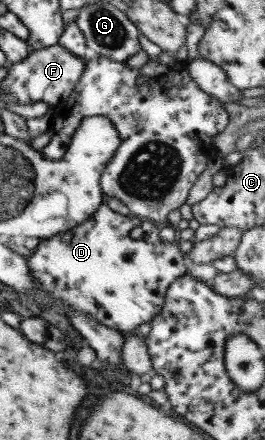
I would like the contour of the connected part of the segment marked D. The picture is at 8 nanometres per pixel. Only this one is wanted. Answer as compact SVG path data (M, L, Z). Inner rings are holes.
M101 203L85 222L75 228L39 239L32 255L25 257L29 275L35 279L37 287L49 291L53 299L61 299L61 303L91 315L101 325L113 328L122 335L135 330L143 322L150 322L160 312L167 287L179 276L186 274L191 265L192 260L179 250L177 241L163 242L159 239L158 232L154 221L133 214L115 213ZM134 226L142 228L143 235L139 239L129 236Z

